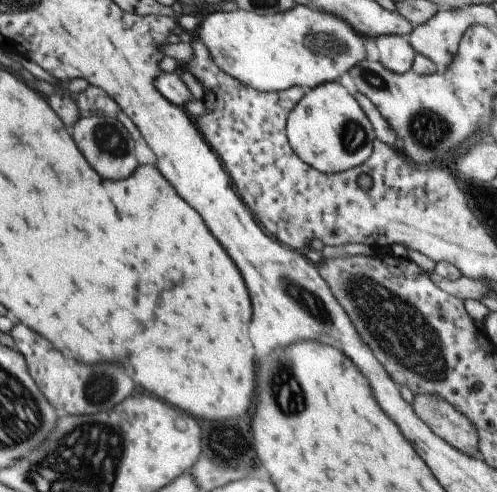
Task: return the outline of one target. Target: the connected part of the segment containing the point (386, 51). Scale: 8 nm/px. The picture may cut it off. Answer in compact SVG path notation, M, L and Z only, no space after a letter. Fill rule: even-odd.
M384 34L374 38L379 61L392 70L394 74L404 74L411 70L416 56L416 50L412 48L406 35Z

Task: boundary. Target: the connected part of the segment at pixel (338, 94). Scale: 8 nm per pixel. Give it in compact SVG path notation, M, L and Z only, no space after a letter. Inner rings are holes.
M338 81L311 88L288 116L286 134L302 162L323 173L339 173L364 164L377 139L360 103Z

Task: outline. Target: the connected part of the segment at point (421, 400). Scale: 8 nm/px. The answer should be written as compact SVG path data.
M416 394L410 406L438 438L462 454L481 458L476 426L449 402L434 394Z

